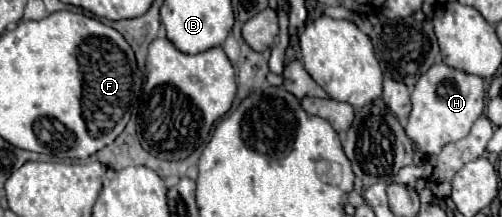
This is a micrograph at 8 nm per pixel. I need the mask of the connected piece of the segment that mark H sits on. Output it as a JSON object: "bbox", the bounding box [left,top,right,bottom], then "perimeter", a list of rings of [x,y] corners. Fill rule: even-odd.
{"bbox":[405,62,485,154],"perimeter":[[[443,62],[433,64],[415,84],[411,92],[411,114],[405,126],[407,136],[425,154],[437,154],[445,144],[465,138],[473,122],[483,114],[485,108],[485,80],[463,70],[455,70]]]}

